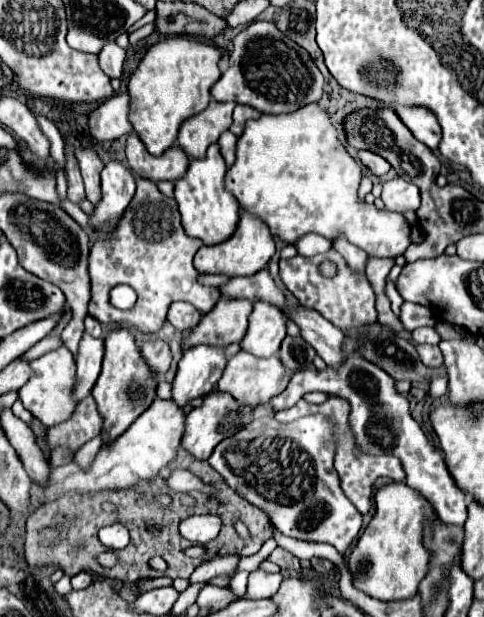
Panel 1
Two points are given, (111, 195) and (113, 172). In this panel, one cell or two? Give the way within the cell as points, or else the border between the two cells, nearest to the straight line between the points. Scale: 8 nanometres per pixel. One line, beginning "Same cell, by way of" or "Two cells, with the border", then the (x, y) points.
Same cell, by way of (109, 188)

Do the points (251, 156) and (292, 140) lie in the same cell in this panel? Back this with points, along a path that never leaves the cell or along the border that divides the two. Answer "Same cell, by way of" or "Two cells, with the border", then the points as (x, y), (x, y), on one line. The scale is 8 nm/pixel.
Same cell, by way of (271, 156)

